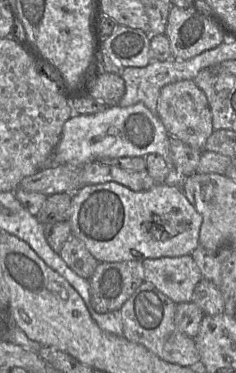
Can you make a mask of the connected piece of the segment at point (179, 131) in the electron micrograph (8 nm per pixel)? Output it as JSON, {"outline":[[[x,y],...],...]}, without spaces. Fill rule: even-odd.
{"outline":[[[186,79],[169,83],[161,88],[157,102],[158,117],[170,136],[189,146],[204,151],[209,136],[214,131],[212,114],[204,92],[194,80]]]}

